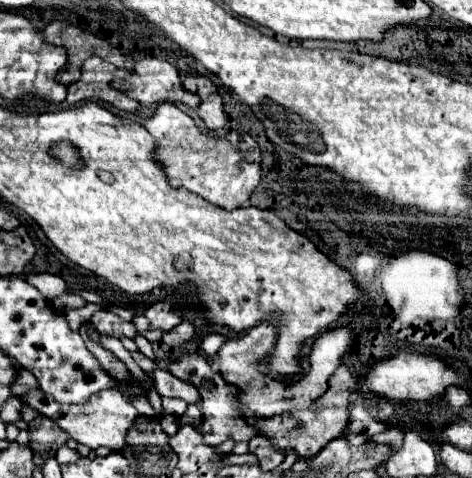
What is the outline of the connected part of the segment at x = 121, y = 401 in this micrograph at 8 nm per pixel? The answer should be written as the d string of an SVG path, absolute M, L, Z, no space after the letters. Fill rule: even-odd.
M33 390L21 396L21 402L27 404L29 408L33 408L37 414L55 420L55 424L65 430L73 440L77 440L79 444L95 450L99 446L107 446L111 450L119 450L125 444L125 434L129 430L129 426L133 424L133 420L137 418L137 410L133 408L133 404L115 390L103 390L97 392L95 396L91 396L89 402L85 402L83 406L79 404L65 404L65 402L55 402L51 396L47 396L41 390Z

